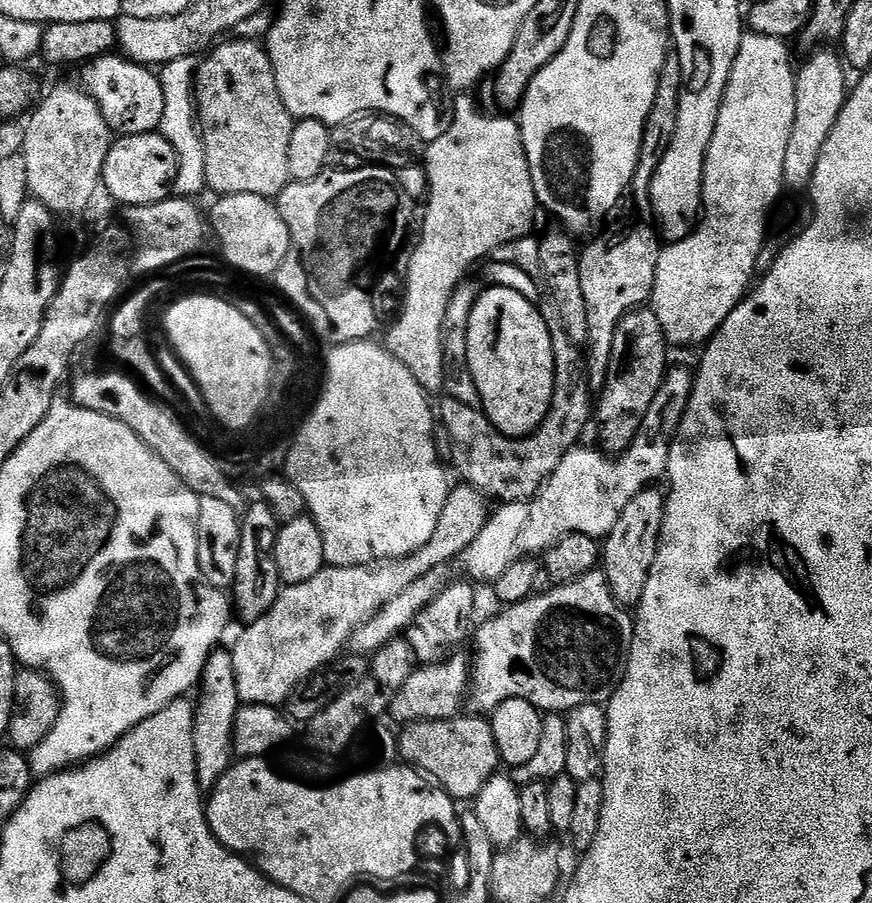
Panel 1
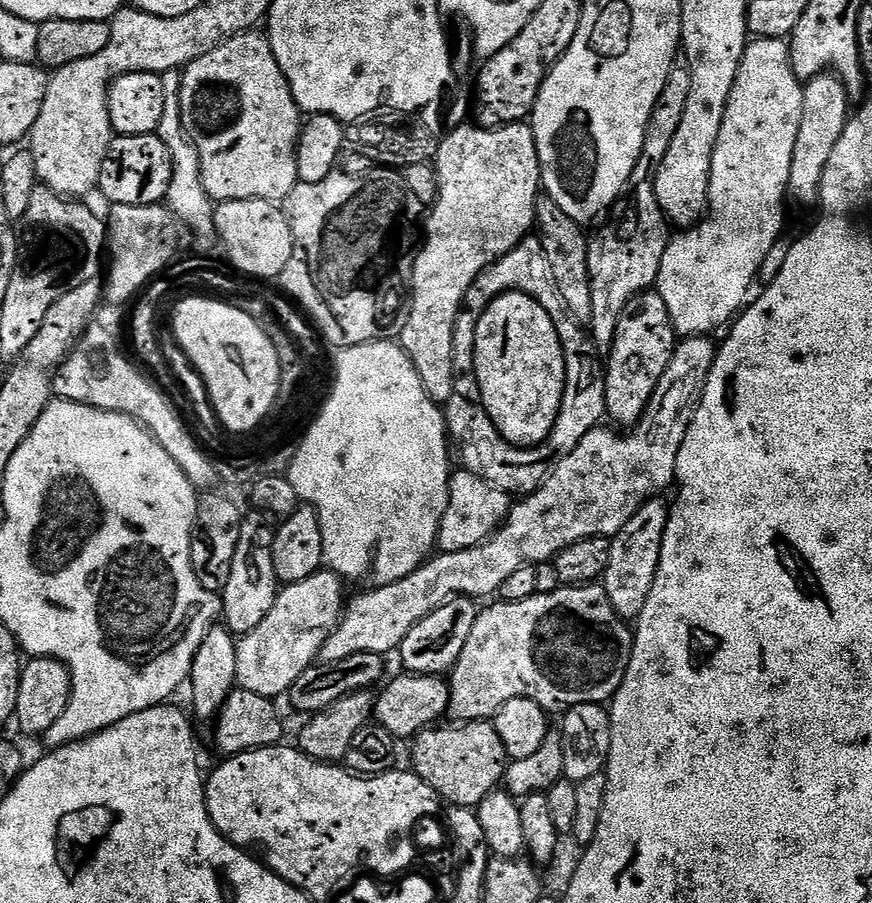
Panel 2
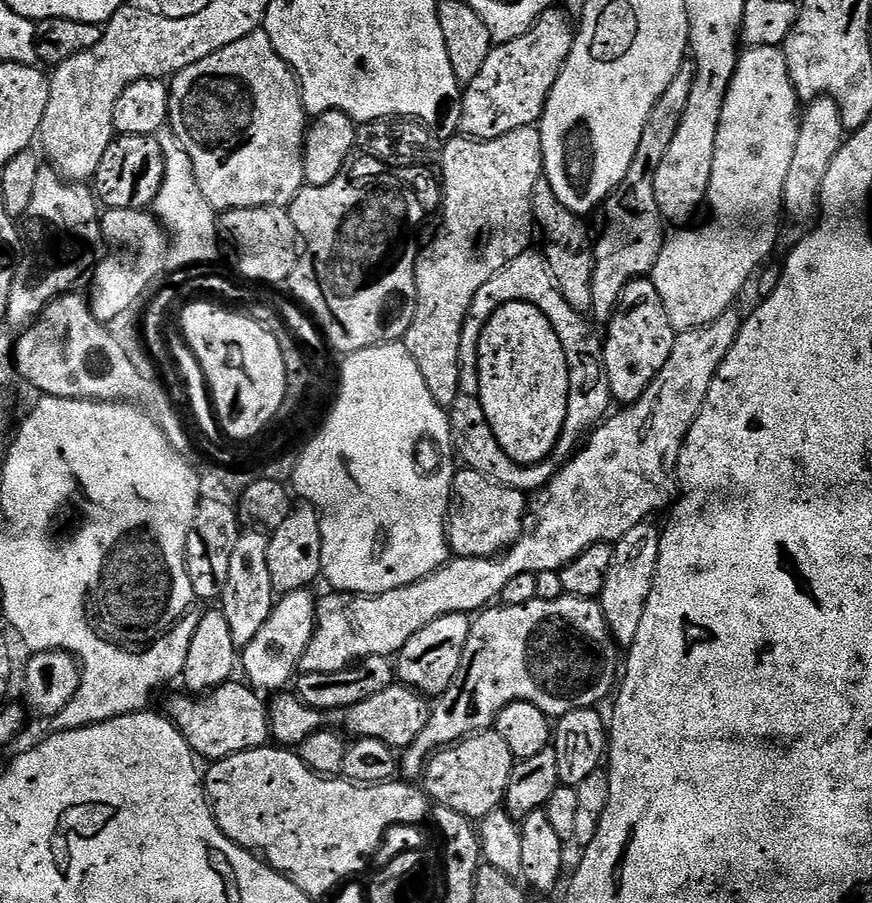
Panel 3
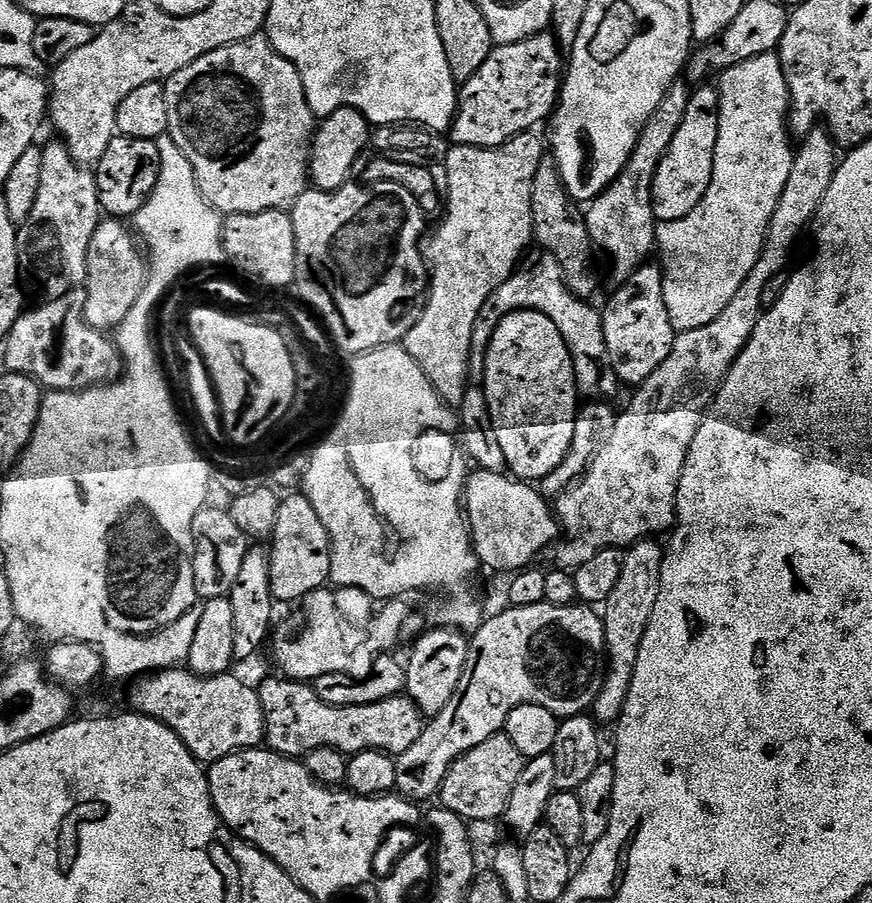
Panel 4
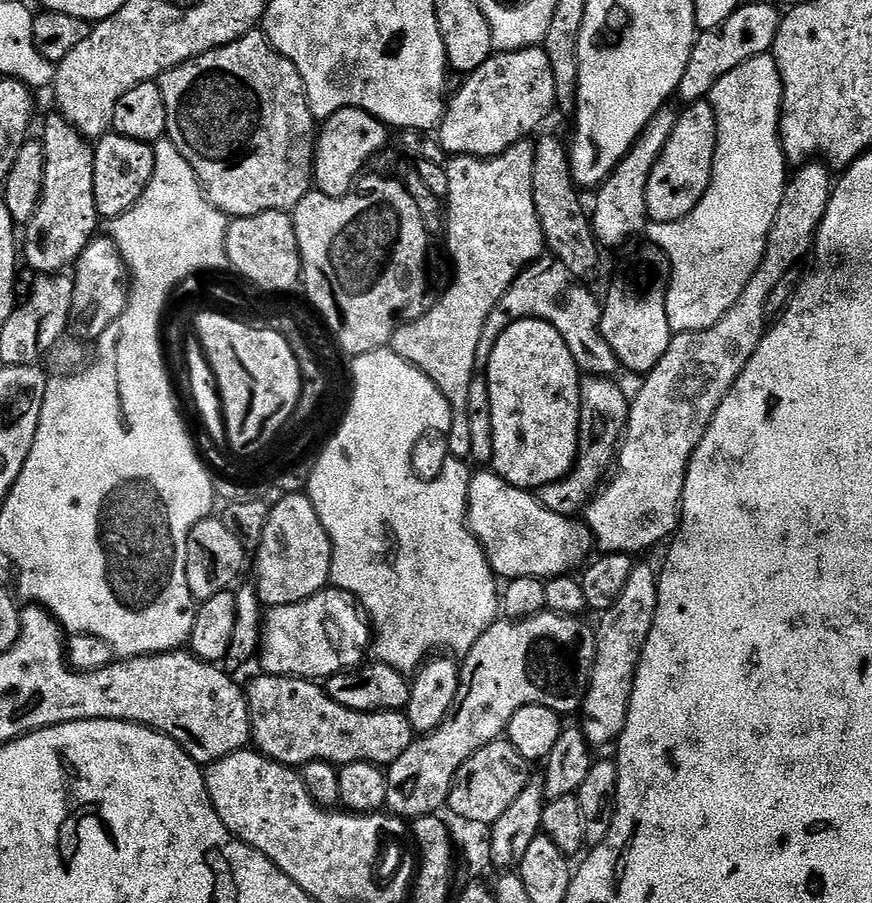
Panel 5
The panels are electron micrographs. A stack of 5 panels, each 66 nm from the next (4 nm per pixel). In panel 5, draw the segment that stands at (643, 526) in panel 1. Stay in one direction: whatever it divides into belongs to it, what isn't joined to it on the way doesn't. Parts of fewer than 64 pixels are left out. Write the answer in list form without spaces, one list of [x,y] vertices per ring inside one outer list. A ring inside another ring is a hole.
[[[637,563],[630,574],[630,582],[626,582],[626,590],[622,590],[614,606],[607,608],[599,617],[600,625],[595,625],[594,670],[578,713],[578,727],[593,749],[600,750],[607,744],[615,745],[626,726],[638,662],[646,646],[646,638],[650,638],[650,626],[654,626],[659,585],[657,569]]]

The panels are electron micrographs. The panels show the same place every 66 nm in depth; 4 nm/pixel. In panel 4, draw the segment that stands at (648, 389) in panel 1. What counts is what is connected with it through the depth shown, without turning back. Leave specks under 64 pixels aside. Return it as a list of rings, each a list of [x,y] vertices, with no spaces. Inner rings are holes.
[[[645,262],[625,284],[615,289],[612,301],[603,305],[606,350],[610,350],[610,362],[621,385],[639,386],[670,358],[670,350],[678,335],[670,322],[670,314],[664,301],[664,273],[652,262]]]

